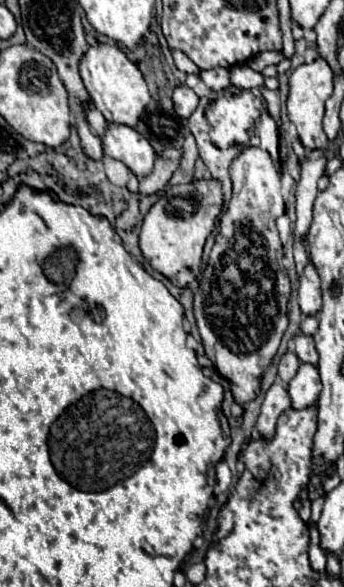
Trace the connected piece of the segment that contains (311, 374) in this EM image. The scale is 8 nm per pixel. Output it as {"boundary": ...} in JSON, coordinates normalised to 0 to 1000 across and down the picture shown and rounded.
{"boundary":[[[869,624],[863,641],[840,651],[840,678],[852,698],[887,698],[922,692],[933,671],[933,651],[916,624]]]}

